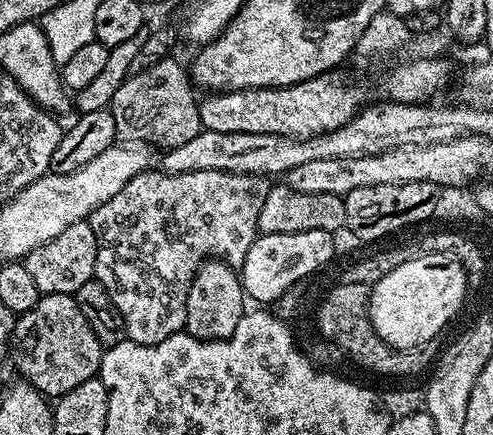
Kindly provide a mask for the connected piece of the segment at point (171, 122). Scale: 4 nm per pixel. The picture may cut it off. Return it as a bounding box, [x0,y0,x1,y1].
[109,58,203,149]

